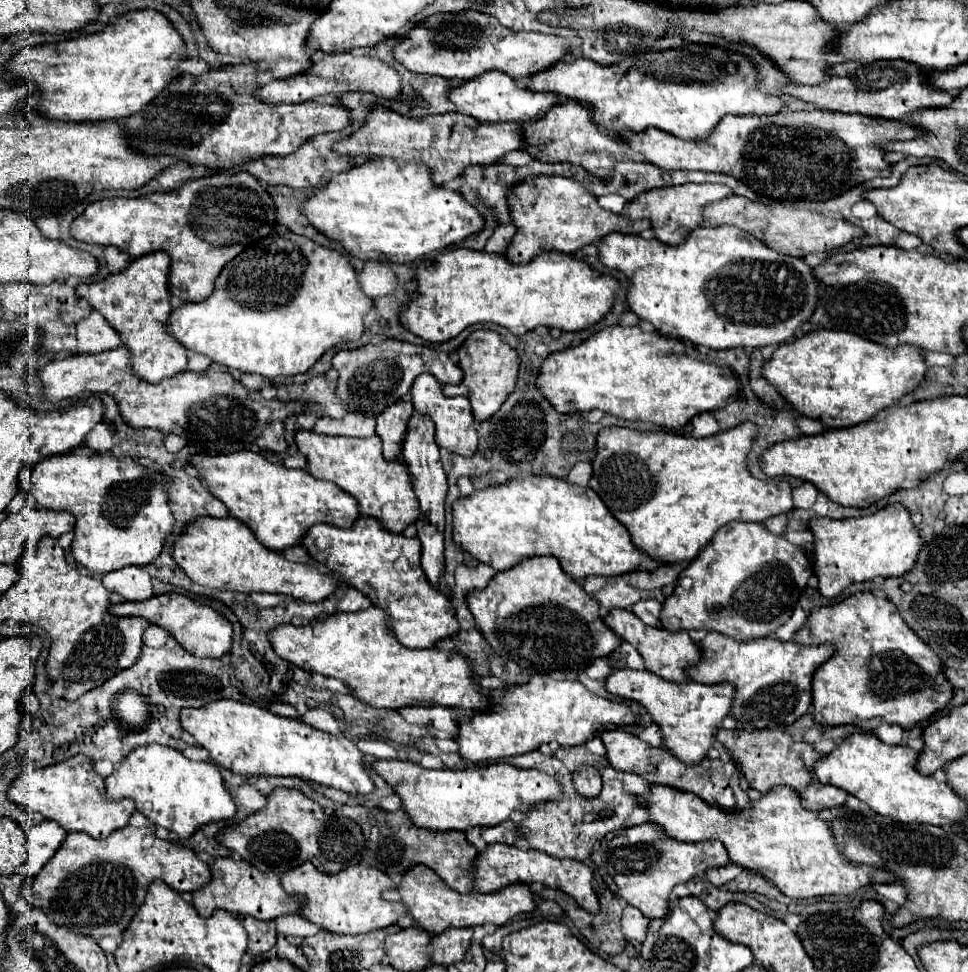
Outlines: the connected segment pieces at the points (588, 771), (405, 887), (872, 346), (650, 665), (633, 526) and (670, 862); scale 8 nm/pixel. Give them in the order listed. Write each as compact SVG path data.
M591 764L579 766L573 772L573 782L575 782L577 792L585 798L593 798L601 792L601 772Z
M415 866L405 872L399 888L389 890L383 896L387 900L399 898L409 908L409 914L415 918L415 922L423 930L429 930L433 934L439 934L447 928L475 928L483 924L503 926L517 914L537 910L535 894L527 884L511 884L495 894L483 894L477 890L469 894L459 894L457 890L451 890L451 886L447 886L433 870L427 870L427 866Z
M815 330L795 338L791 344L779 346L775 356L765 362L763 376L785 396L787 402L793 404L799 414L821 420L831 428L849 428L869 422L879 410L897 404L905 394L923 384L927 380L927 364L923 352L915 346L887 348L851 332Z
M611 610L605 618L607 626L611 626L611 630L625 638L633 648L639 650L639 654L645 660L645 668L651 670L653 674L659 674L665 680L671 682L687 682L687 668L691 668L693 664L697 664L701 660L701 650L699 646L689 638L689 634L685 630L677 630L677 632L669 632L665 628L655 628L655 626L647 626L643 622L639 622L639 618L635 618L633 612L629 610Z
M743 422L731 430L709 438L687 438L673 432L639 432L635 428L605 428L597 436L597 454L593 460L593 478L589 486L601 496L607 508L619 518L631 534L633 544L651 558L675 564L693 560L715 536L715 532L731 520L765 522L771 516L793 510L793 488L787 480L765 482L751 476L747 454L759 426Z
M647 822L641 826L631 826L631 828L621 828L613 834L609 834L605 840L601 840L601 846L591 854L593 862L597 864L597 870L601 878L605 880L611 890L621 896L627 904L639 908L647 918L665 918L667 916L667 906L671 900L671 890L677 884L687 884L689 880L697 878L699 874L711 870L711 868L725 868L731 864L731 858L727 854L727 848L719 840L705 840L705 842L679 842L663 832L659 824Z

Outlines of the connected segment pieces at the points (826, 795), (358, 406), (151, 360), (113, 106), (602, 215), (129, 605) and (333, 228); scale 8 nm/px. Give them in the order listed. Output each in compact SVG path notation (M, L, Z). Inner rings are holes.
M719 730L717 740L729 748L729 752L739 760L741 772L745 780L749 782L749 788L755 788L763 794L767 794L775 786L791 786L795 788L801 798L803 806L821 812L825 808L843 806L847 800L847 792L841 788L831 788L819 784L819 780L813 774L813 764L819 762L825 754L817 752L811 744L793 740L793 736L787 730Z
M391 338L383 340L381 344L365 344L355 350L339 350L333 356L333 368L339 372L337 396L343 406L373 416L383 412L383 408L387 408L391 402L405 398L411 390L413 380L423 372L433 374L441 384L459 384L463 380L463 370L459 370L449 354L433 352L427 356L425 344L411 344Z
M151 252L131 260L131 264L119 274L111 274L95 284L77 286L79 298L85 298L121 334L123 346L127 346L133 356L133 372L151 384L161 382L163 378L173 378L173 374L187 370L189 360L185 346L177 342L167 330L167 320L173 312L169 302L169 270L169 254Z
M133 10L97 34L25 48L9 58L5 70L39 86L43 94L39 110L49 118L65 122L121 120L143 110L169 82L179 78L175 70L185 56L185 40L165 14Z
M529 176L513 188L509 194L511 220L517 226L517 234L507 248L507 258L511 262L527 264L531 258L559 250L565 254L575 254L587 244L603 240L607 234L617 232L619 224L625 220L619 214L605 210L597 204L597 196L591 194L583 182L561 176Z
M161 594L155 596L151 600L143 600L143 602L123 602L123 604L115 604L109 608L111 614L119 614L119 616L141 616L147 618L151 624L157 624L165 630L171 632L171 636L191 654L199 656L199 658L223 658L223 654L231 652L233 646L233 626L231 622L219 614L217 610L191 600L187 596L181 594Z
M373 158L367 164L351 168L349 172L335 174L327 186L323 186L301 206L301 210L319 232L337 240L351 252L351 256L391 264L413 264L427 254L443 252L451 244L477 236L485 226L481 212L477 212L477 208L461 192L445 190L443 186L435 184L427 166L421 162L397 162L393 158Z

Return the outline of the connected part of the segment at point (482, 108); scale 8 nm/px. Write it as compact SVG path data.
M487 72L479 78L463 82L459 88L453 88L449 92L451 102L457 106L461 114L471 114L479 122L529 122L535 118L541 118L551 104L559 102L557 94L551 92L535 92L525 86L519 86L511 76L503 72Z

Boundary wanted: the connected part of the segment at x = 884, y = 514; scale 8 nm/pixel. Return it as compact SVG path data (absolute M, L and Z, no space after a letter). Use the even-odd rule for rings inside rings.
M891 504L883 510L845 520L813 518L811 532L815 536L815 564L813 570L819 576L819 592L827 598L839 596L853 582L873 580L877 576L891 578L907 574L915 566L915 556L919 556L919 546L923 538L917 524L903 504Z

